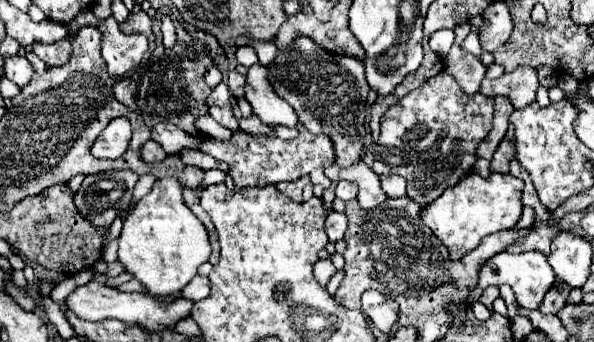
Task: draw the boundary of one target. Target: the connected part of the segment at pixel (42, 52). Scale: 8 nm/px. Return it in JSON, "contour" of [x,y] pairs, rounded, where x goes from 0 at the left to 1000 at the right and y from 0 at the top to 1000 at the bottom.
{"contour":[[[101,114],[88,132],[71,132],[71,126],[61,126],[54,132],[54,149],[84,196],[91,190],[108,190],[114,173],[118,173],[118,120],[111,114]]]}

